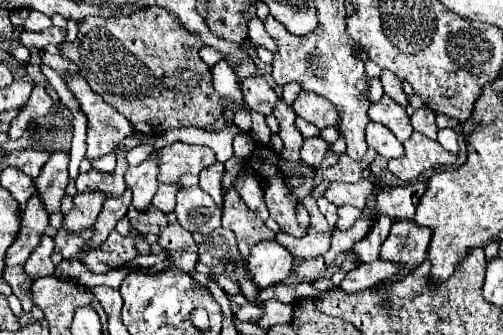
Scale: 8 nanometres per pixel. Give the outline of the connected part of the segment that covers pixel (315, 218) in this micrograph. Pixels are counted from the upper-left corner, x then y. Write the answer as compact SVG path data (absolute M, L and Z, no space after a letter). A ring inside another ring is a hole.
M311 193L302 200L310 215L310 228L304 238L292 238L288 234L278 234L276 240L288 248L294 256L300 258L314 258L314 256L324 256L330 248L332 240L332 226L326 222L326 218L318 212L316 199L312 198Z

